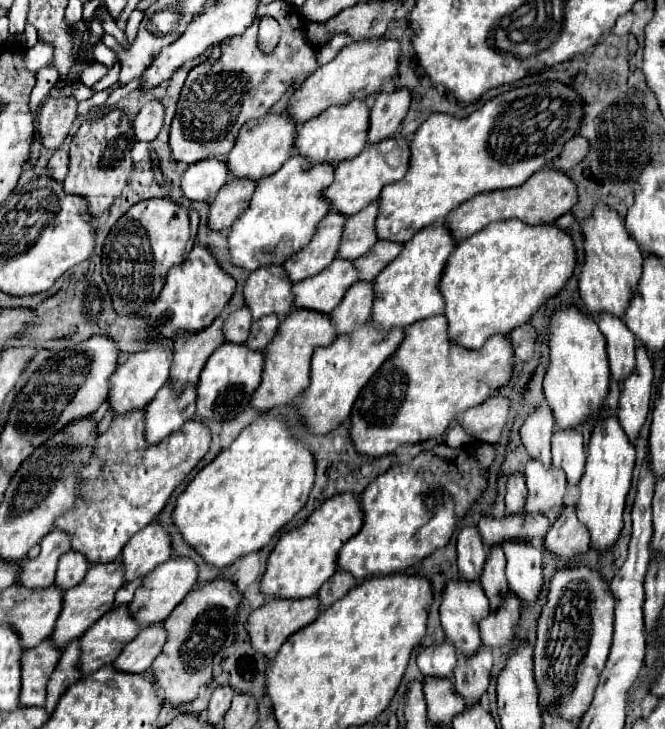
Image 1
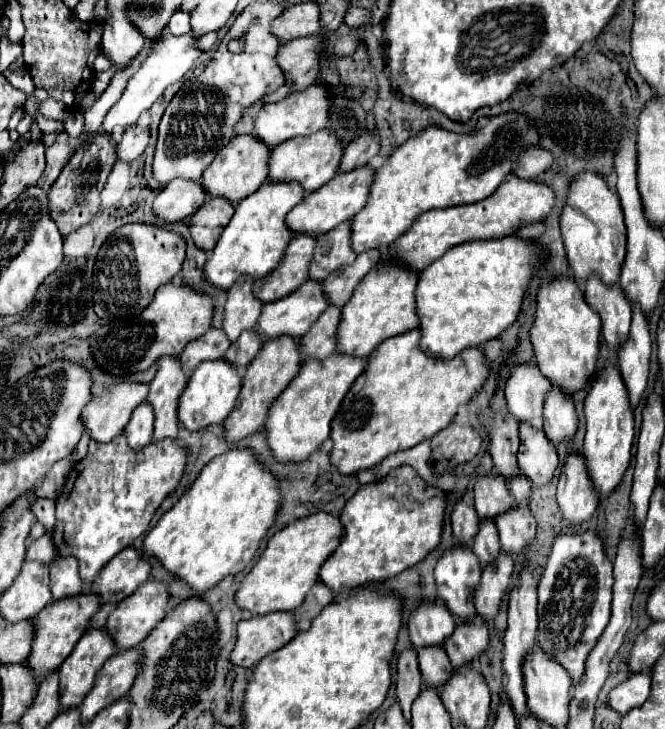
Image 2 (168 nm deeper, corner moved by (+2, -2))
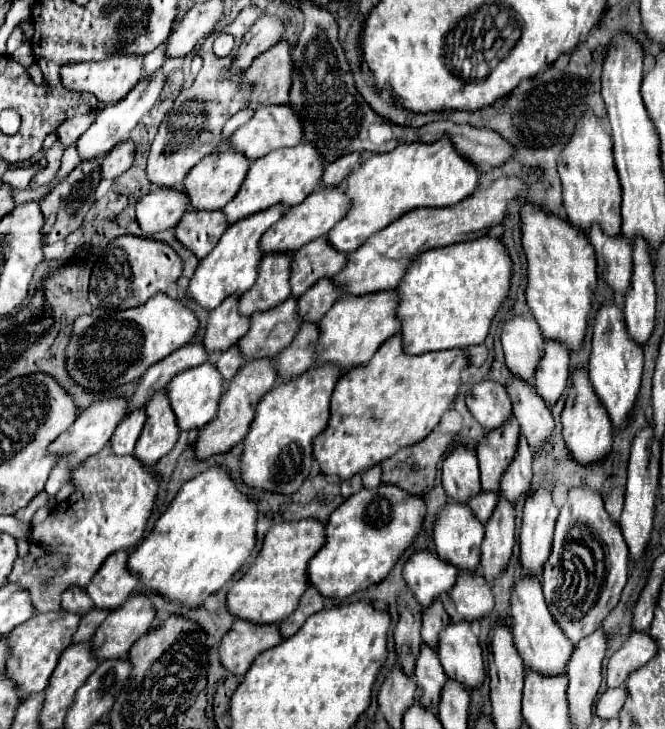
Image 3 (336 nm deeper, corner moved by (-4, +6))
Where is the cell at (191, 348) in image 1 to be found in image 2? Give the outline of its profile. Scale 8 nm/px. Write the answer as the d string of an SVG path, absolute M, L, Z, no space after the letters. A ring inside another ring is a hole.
M178 355L158 359L158 373L150 383L148 403L154 407L154 443L178 433L178 401L188 385L188 375L182 369Z

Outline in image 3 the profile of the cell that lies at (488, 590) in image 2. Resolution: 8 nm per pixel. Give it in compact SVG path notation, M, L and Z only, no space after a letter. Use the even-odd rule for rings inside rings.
M500 497L492 517L484 525L486 535L482 541L480 571L486 581L498 577L508 565L514 547L514 517L514 505Z

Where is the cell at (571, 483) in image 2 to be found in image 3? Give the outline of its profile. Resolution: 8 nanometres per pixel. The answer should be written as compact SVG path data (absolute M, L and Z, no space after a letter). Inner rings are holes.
M576 367L570 377L570 389L566 395L566 407L562 411L564 425L564 441L572 451L574 461L580 465L594 465L602 461L612 447L612 423L606 409L600 405L598 395L588 379L588 367Z

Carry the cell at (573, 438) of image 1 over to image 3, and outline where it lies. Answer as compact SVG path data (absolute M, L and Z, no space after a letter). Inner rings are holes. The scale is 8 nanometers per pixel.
M546 339L542 361L536 369L536 389L542 395L542 399L548 405L554 405L556 399L564 393L568 385L568 373L570 373L570 359L568 351L562 343Z

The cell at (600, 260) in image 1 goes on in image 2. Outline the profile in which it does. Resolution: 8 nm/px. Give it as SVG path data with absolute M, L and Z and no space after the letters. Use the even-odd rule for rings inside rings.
M580 173L580 177L572 181L568 201L560 217L560 229L568 263L578 283L584 283L592 275L596 275L606 287L612 287L620 281L622 263L628 251L622 205L618 195L598 173Z

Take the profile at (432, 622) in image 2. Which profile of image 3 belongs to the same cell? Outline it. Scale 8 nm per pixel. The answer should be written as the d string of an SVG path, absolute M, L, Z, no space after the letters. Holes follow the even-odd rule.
M418 549L404 563L404 579L422 607L428 607L440 593L454 587L458 569L436 557L430 549Z

